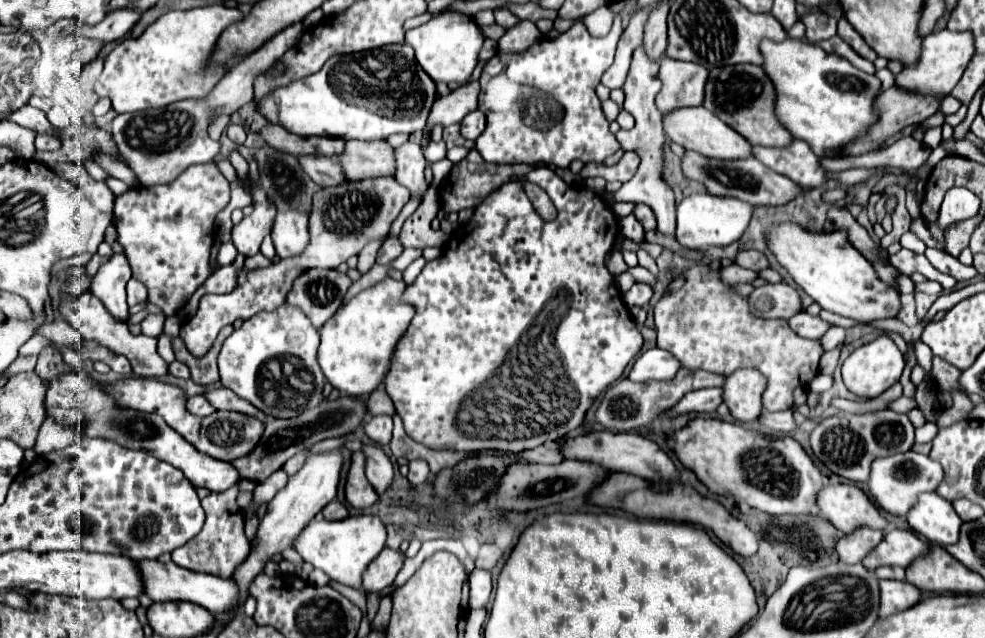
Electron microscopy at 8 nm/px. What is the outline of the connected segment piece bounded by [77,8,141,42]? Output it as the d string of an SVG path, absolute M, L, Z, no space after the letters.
M121 8L121 10L113 10L107 12L105 18L95 24L95 26L81 26L77 32L89 38L99 38L103 42L111 42L111 40L119 40L125 34L129 34L133 30L133 26L139 20L139 10L135 8Z

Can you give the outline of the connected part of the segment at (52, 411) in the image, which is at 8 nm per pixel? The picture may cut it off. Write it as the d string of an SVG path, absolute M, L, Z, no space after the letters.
M85 370L63 372L47 384L45 416L55 416L55 420L59 420L61 424L79 424L79 420L89 420L87 438L103 438L123 448L151 452L159 460L179 468L195 488L209 488L211 492L223 492L239 480L239 472L229 462L221 462L207 454L201 454L195 446L187 444L183 436L167 428L161 416L131 412L131 408L111 408L111 396L107 396L107 392L99 388L99 382L89 378Z

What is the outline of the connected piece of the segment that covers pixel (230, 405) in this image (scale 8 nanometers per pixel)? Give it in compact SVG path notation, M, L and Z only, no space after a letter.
M213 388L213 390L207 390L203 392L203 396L207 396L207 400L211 402L211 406L215 410L235 410L235 412L243 412L243 414L249 414L249 416L257 416L259 420L265 420L263 412L257 410L253 404L249 404L247 400L239 398L233 390L227 390L227 388Z

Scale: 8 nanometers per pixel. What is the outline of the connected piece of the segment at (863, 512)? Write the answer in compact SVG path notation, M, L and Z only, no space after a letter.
M831 484L819 490L817 506L821 514L843 534L867 524L871 528L887 530L887 520L879 514L871 498L853 484Z

